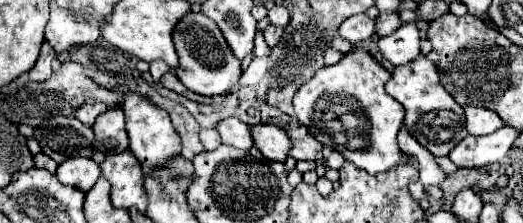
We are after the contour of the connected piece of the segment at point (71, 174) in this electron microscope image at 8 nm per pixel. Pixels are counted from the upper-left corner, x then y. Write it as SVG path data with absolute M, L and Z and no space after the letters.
M69 158L67 162L59 164L55 176L59 178L61 184L89 192L91 186L101 176L101 170L99 170L99 164L91 158Z

